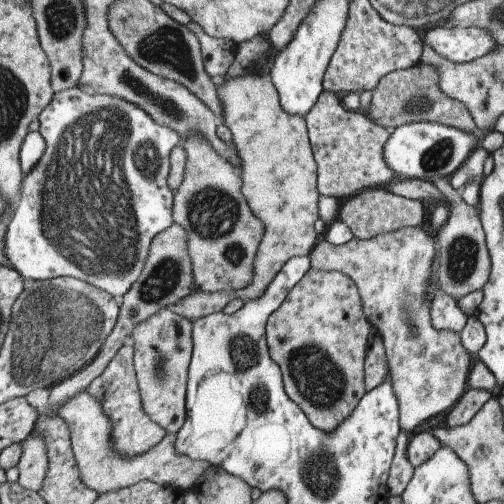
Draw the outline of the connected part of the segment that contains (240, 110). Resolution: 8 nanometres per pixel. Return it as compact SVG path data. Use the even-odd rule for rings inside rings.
M268 72L235 79L224 76L215 83L223 104L222 121L231 128L232 143L241 158L241 191L251 211L263 222L264 236L257 248L253 279L246 288L233 293L193 290L170 307L178 316L191 321L222 311L230 299L246 302L259 297L287 260L308 256L320 239L314 228L314 222L319 217L317 164L305 117L288 114L281 107L278 91Z

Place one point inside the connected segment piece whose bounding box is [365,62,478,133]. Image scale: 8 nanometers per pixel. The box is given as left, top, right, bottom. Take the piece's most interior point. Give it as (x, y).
(410, 95)

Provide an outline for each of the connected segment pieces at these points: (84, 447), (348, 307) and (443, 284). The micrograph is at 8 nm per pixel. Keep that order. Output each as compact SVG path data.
M85 390L77 392L67 403L61 404L57 408L56 416L62 419L72 432L71 445L82 482L99 495L138 484L140 481L168 485L181 492L188 491L200 480L199 476L212 467L208 462L179 455L175 449L175 435L168 434L143 455L123 457L113 449L110 419L104 414L102 405Z
M315 268L308 269L300 282L288 292L284 302L267 318L265 335L269 355L281 370L284 390L317 429L333 431L351 415L367 391L364 359L370 346L371 328L353 280L338 271L319 271Z
M449 178L434 179L437 189L445 196L449 208L448 220L434 233L437 248L435 256L435 274L439 290L458 301L462 296L480 290L486 284L490 274L491 256L488 254L485 234L480 222L479 211L472 208L450 183Z

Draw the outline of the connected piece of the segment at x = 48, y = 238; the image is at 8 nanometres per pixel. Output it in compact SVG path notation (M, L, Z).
M77 86L53 94L50 104L40 113L40 134L44 137L46 150L40 162L24 175L24 188L19 200L18 208L14 212L14 218L5 232L5 247L3 254L8 258L12 268L16 269L23 278L32 278L34 281L53 280L58 277L74 277L83 280L110 295L124 296L142 272L146 259L149 255L152 239L156 234L170 228L173 223L173 193L168 184L171 164L168 156L171 150L181 140L177 132L164 125L159 125L147 112L139 106L125 101L124 99L110 95L89 95L82 92Z

